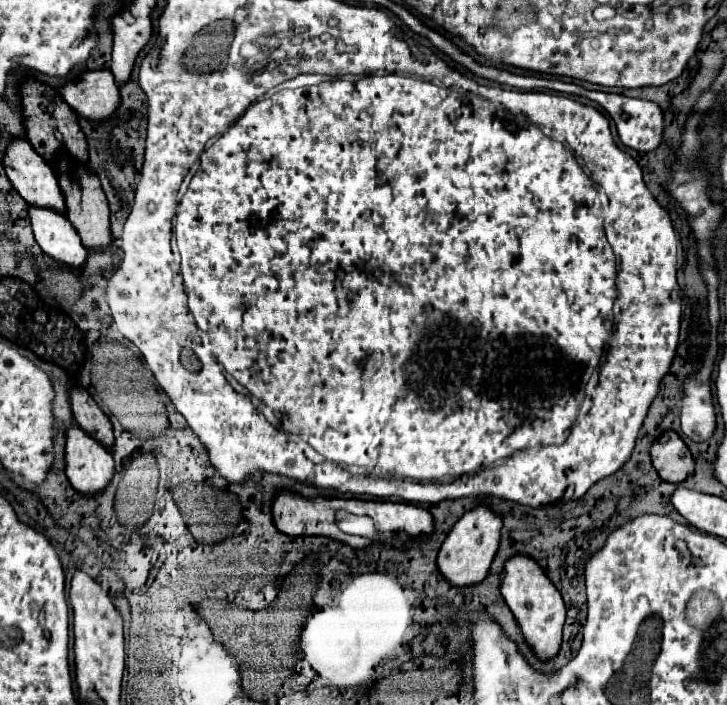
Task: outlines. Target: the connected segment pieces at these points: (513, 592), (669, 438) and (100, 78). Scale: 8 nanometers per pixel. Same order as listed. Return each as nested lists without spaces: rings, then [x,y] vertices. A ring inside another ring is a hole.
[[[524,554],[510,556],[504,564],[504,578],[500,584],[500,592],[506,604],[510,606],[510,610],[514,612],[524,632],[524,638],[534,648],[536,656],[540,660],[554,658],[562,642],[562,626],[566,620],[566,608],[564,608],[564,600],[560,592],[550,582],[544,568],[530,556],[524,556]]]
[[[668,430],[654,440],[650,448],[652,464],[658,470],[660,478],[672,484],[684,482],[694,472],[694,460],[682,438]]]
[[[86,70],[80,80],[66,82],[60,94],[74,112],[90,120],[112,116],[120,104],[120,90],[110,70]]]

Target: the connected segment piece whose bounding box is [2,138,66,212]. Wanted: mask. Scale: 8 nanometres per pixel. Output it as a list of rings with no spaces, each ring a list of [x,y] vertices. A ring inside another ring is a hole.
[[[14,138],[4,154],[4,170],[6,176],[10,178],[12,186],[16,192],[32,206],[42,206],[42,208],[52,208],[56,212],[66,212],[66,204],[62,200],[62,190],[58,188],[58,176],[52,170],[52,166],[30,146],[26,138]]]

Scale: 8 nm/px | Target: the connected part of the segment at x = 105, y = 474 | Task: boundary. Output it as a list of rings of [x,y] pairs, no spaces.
[[[72,424],[66,432],[66,476],[82,494],[98,494],[114,476],[112,454],[90,434]]]

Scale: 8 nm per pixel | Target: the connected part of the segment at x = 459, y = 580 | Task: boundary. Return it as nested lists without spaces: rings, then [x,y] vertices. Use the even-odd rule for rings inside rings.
[[[478,506],[474,510],[468,510],[450,530],[446,536],[440,554],[438,554],[438,568],[440,572],[454,584],[454,586],[468,586],[478,584],[486,578],[492,558],[496,556],[498,544],[500,544],[500,530],[502,530],[502,518],[492,512],[488,506]]]

